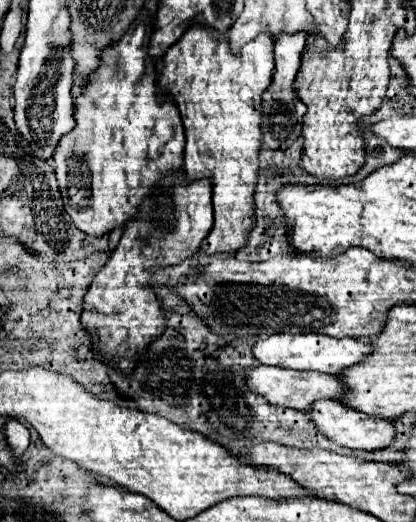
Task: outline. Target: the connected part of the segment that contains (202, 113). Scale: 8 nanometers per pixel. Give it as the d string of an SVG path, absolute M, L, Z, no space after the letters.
M192 24L162 58L158 84L162 92L174 98L186 130L186 178L212 178L214 228L202 242L206 254L236 252L244 246L246 234L254 224L252 194L258 172L258 150L262 146L260 102L262 92L272 82L272 70L274 40L270 32L260 32L234 54L226 32L202 24Z

